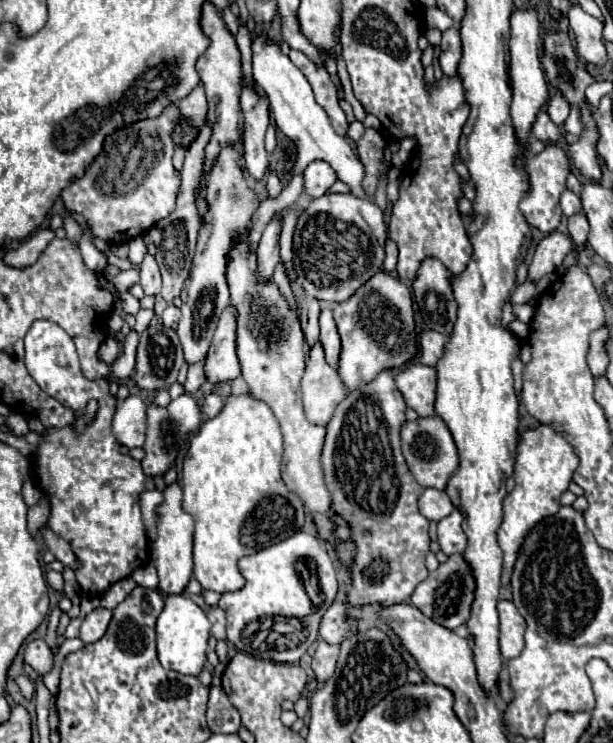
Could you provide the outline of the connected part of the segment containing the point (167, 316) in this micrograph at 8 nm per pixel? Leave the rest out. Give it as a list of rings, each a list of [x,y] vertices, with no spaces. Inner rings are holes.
[[[170,303],[170,305],[166,307],[166,311],[164,311],[162,319],[164,319],[164,325],[166,325],[166,327],[176,329],[176,325],[178,325],[178,321],[180,321],[180,309],[178,309],[178,307],[174,307],[174,305]]]

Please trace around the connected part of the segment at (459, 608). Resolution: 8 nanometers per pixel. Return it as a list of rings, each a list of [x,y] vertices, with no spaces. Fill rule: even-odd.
[[[456,553],[450,555],[446,563],[442,563],[436,571],[432,571],[428,575],[428,579],[424,579],[412,593],[410,603],[420,609],[428,619],[432,619],[434,623],[446,627],[446,629],[458,629],[460,625],[464,625],[470,617],[470,605],[474,601],[474,573],[468,565],[468,561]]]

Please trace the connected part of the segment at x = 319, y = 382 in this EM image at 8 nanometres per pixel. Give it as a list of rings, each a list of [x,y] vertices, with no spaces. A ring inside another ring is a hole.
[[[316,343],[310,349],[306,371],[302,377],[302,399],[306,419],[314,425],[328,425],[334,409],[344,401],[346,393],[346,385],[342,385],[336,369],[326,363],[322,345]]]

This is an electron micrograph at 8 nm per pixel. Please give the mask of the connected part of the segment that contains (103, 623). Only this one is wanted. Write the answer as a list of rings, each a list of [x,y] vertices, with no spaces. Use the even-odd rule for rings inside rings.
[[[94,609],[92,613],[86,615],[82,627],[80,627],[80,639],[84,643],[94,643],[98,641],[104,633],[106,633],[106,627],[112,619],[112,611],[110,609]]]

